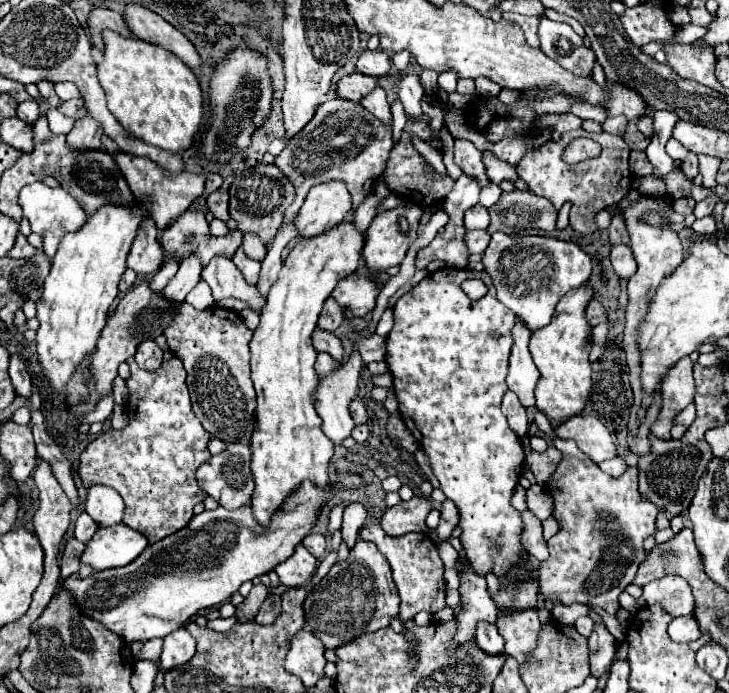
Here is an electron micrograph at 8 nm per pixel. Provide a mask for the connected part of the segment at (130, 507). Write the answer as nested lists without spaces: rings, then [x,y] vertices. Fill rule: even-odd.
[[[134,358],[128,360],[132,376],[126,380],[128,386],[128,426],[124,430],[106,430],[96,440],[92,440],[86,450],[80,456],[80,478],[86,488],[92,484],[106,484],[120,492],[126,510],[122,522],[138,532],[142,532],[150,544],[186,528],[194,516],[192,508],[194,504],[202,502],[206,494],[196,484],[196,470],[200,464],[204,464],[210,458],[208,452],[208,440],[212,438],[198,418],[194,418],[192,402],[186,386],[186,370],[180,362],[180,358],[170,358],[162,364],[162,368],[154,372],[140,370],[134,362]]]

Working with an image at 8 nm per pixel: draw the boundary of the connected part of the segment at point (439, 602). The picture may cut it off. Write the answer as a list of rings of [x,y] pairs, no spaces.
[[[379,523],[362,526],[360,538],[374,542],[384,558],[390,562],[394,572],[394,582],[400,592],[400,618],[406,622],[408,618],[416,616],[420,610],[430,614],[442,610],[446,606],[446,582],[444,582],[444,564],[438,556],[436,544],[430,540],[428,534],[402,534],[402,536],[388,536]]]

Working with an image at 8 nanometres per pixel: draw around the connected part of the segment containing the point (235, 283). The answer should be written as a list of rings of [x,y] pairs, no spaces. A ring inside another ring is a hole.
[[[212,258],[212,262],[202,270],[202,280],[208,282],[208,286],[212,288],[214,300],[236,298],[246,302],[254,312],[260,312],[266,306],[266,298],[258,292],[256,286],[250,286],[244,280],[242,272],[234,266],[230,258]]]

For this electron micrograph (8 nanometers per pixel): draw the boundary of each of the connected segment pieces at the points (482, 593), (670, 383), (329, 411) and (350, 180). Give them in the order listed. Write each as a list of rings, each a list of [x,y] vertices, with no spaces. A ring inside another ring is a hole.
[[[460,556],[456,560],[456,570],[458,570],[458,578],[460,578],[462,610],[456,614],[458,634],[454,636],[454,646],[450,646],[448,654],[454,654],[454,650],[458,650],[458,646],[476,642],[474,630],[480,620],[494,624],[496,616],[498,616],[498,608],[494,606],[494,600],[488,592],[486,578],[480,574],[474,574],[474,568],[470,566],[466,556]],[[462,566],[464,566],[464,572],[462,572]]]
[[[682,358],[672,366],[664,384],[662,384],[662,406],[656,422],[652,424],[654,436],[660,440],[670,440],[670,428],[680,410],[684,410],[694,400],[694,378],[692,378],[692,360]]]
[[[354,350],[346,364],[340,364],[340,368],[330,376],[318,380],[314,404],[324,422],[324,432],[334,444],[340,444],[344,438],[348,438],[354,428],[348,404],[358,396],[358,378],[362,364],[364,362],[360,354]]]
[[[328,100],[316,108],[314,118],[294,134],[284,150],[274,158],[274,164],[288,176],[296,188],[296,208],[304,202],[304,196],[314,184],[328,180],[344,180],[352,194],[354,206],[358,206],[372,190],[374,182],[382,176],[386,158],[392,150],[392,128],[378,122],[374,114],[350,100]]]

